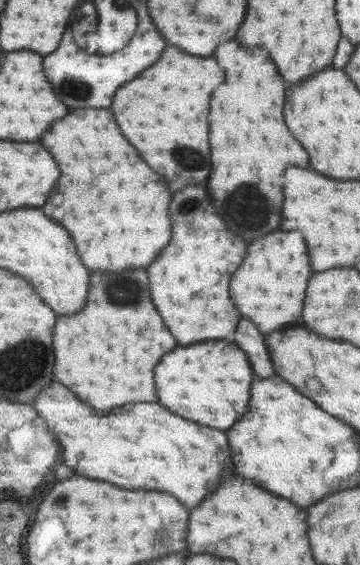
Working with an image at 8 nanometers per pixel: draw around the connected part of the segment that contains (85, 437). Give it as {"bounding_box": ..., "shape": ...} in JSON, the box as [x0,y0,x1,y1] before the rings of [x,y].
{"bounding_box":[32,382,234,508],"shape":[[[52,382],[35,396],[32,405],[39,417],[52,426],[52,434],[60,438],[64,464],[86,478],[112,482],[126,490],[164,490],[176,494],[188,508],[194,508],[218,488],[220,470],[222,478],[226,472],[228,476],[234,474],[232,470],[224,470],[232,464],[228,452],[230,442],[224,432],[170,414],[156,402],[116,407],[110,414],[100,416],[88,404],[76,400],[64,384]]]}

